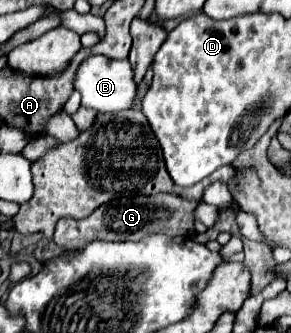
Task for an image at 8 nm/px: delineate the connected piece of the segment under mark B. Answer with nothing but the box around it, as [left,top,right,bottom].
[74,55,136,113]

